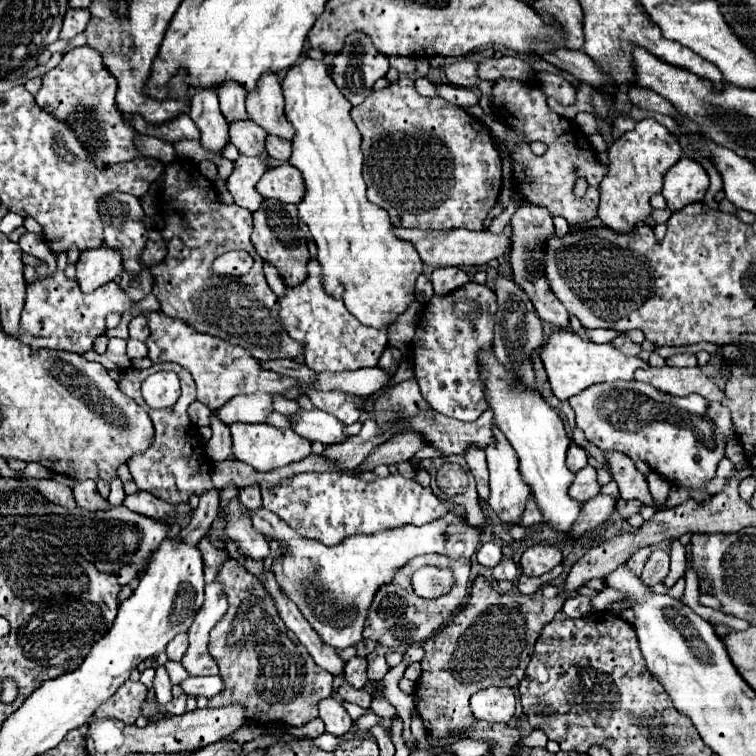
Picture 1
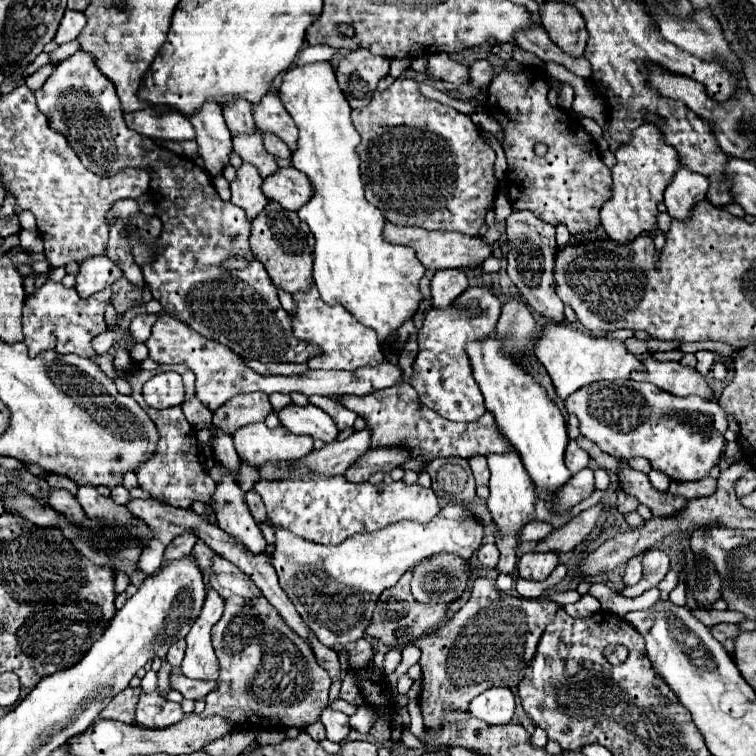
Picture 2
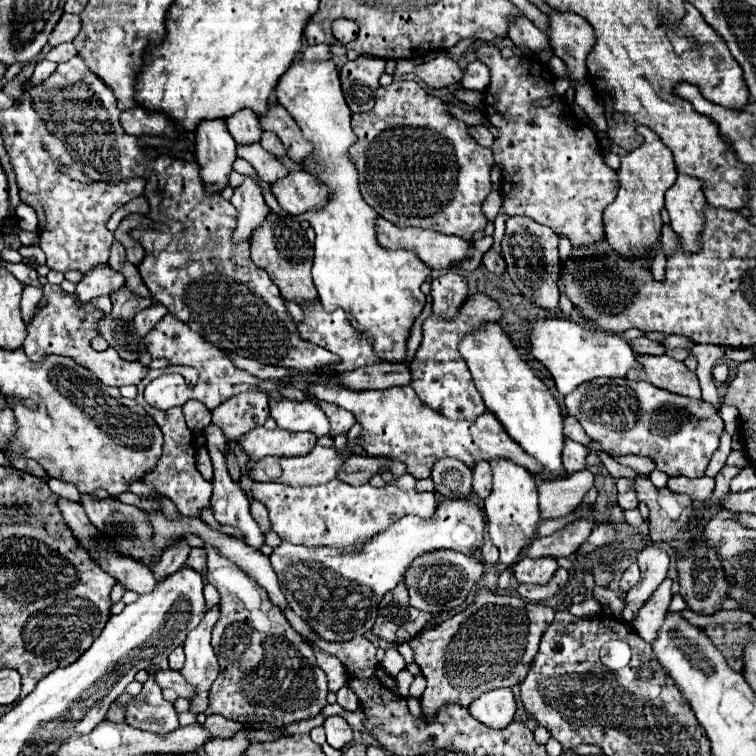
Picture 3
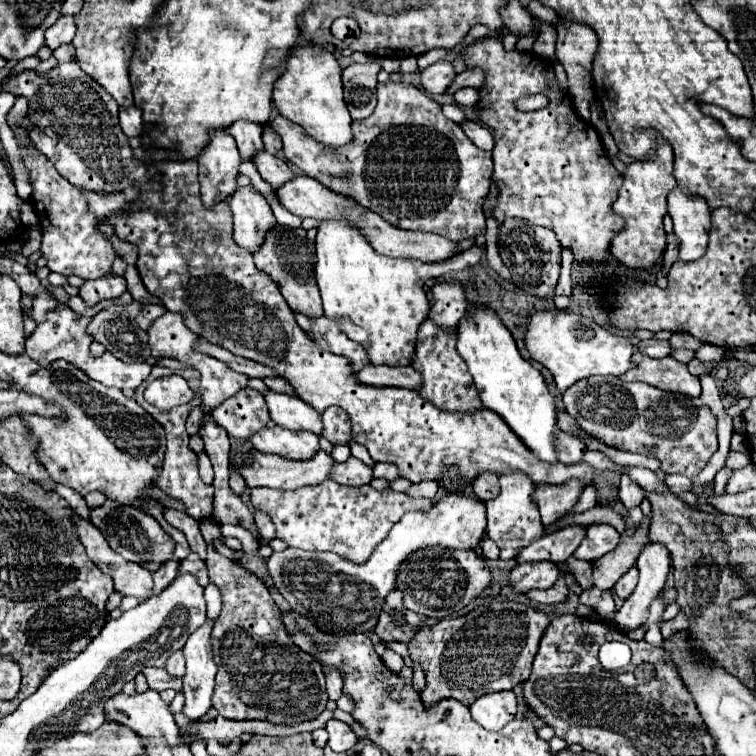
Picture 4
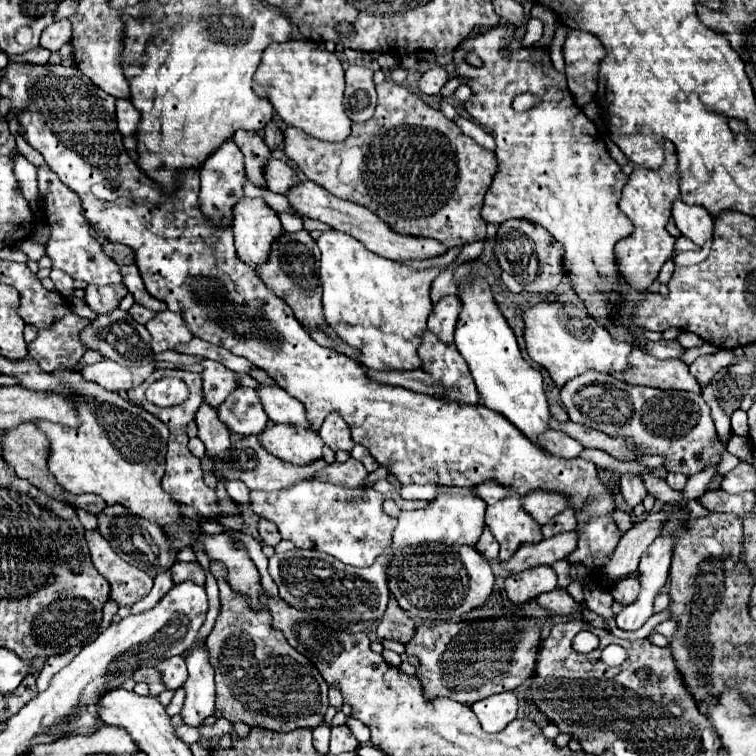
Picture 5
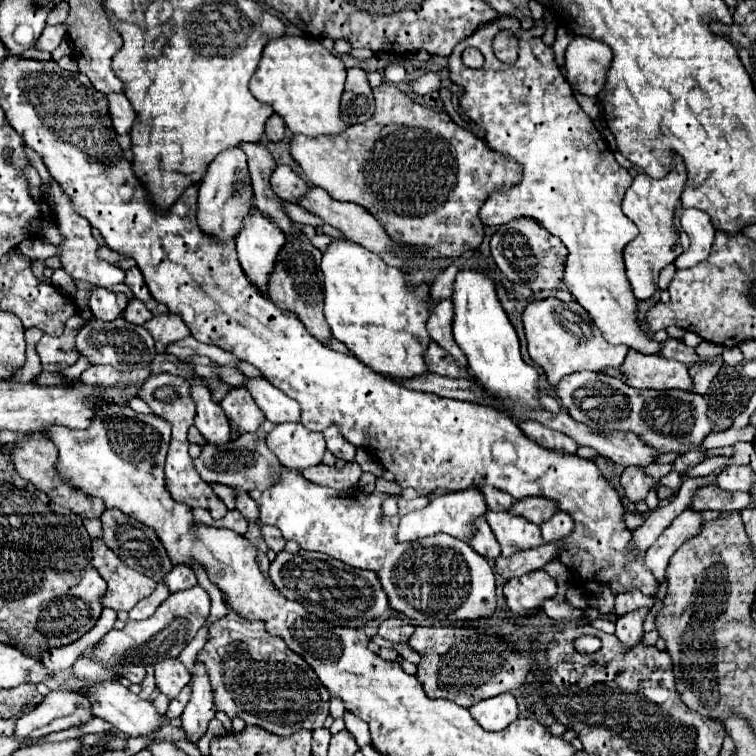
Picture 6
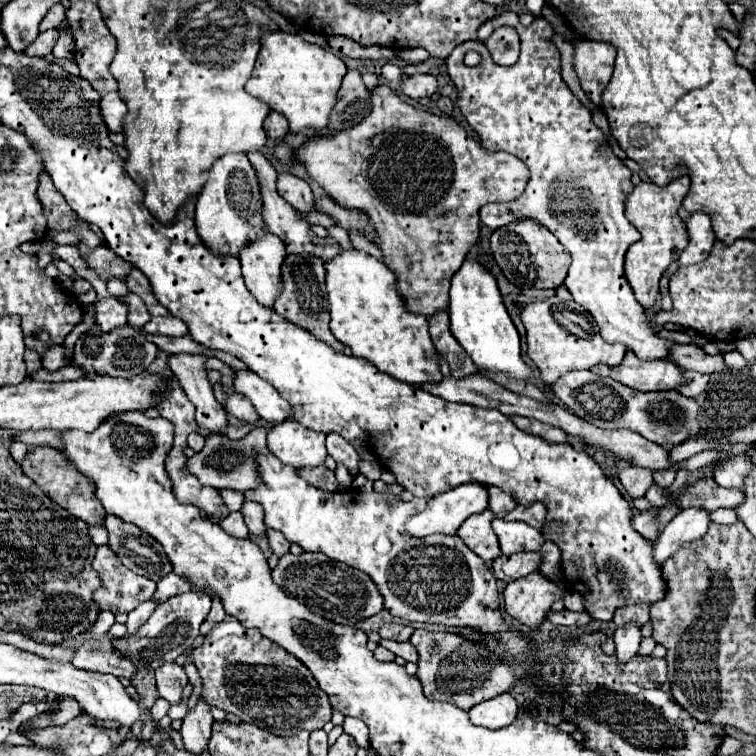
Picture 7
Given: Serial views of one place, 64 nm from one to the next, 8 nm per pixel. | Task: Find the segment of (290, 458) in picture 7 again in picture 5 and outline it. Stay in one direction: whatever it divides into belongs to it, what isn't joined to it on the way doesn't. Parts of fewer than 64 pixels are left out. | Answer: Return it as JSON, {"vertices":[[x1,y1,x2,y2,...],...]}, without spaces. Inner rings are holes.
{"vertices":[[276,424,258,434,262,448,292,464,310,464,322,458,322,438,314,430,304,430,288,424]]}

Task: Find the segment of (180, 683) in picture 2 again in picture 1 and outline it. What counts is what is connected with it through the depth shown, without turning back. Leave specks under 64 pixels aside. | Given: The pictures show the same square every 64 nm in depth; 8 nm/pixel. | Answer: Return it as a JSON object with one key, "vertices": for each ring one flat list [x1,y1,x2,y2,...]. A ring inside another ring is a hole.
{"vertices":[[218,674,216,676,190,676,180,686,188,696,206,696,206,698,212,698,224,690,224,682]]}

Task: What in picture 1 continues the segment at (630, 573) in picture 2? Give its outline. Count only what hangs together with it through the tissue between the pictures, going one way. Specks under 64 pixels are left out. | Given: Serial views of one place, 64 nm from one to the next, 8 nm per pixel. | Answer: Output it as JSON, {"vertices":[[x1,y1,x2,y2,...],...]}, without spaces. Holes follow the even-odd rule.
{"vertices":[[640,548,638,552,634,552,634,554,628,558,626,566,628,566,632,572,640,574,642,568,644,568,644,564,646,564,646,560,648,560,648,556,650,556,650,552,652,552,650,548]]}

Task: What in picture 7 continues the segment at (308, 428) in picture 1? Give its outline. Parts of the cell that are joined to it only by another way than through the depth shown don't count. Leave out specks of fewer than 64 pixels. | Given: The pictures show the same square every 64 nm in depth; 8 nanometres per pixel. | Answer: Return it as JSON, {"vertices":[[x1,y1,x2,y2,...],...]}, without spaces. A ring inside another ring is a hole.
{"vertices":[[236,372,234,390,250,398,256,412,270,424,280,424,292,418,292,404,288,404,276,392,276,388,272,388,266,380,262,380,254,372]]}

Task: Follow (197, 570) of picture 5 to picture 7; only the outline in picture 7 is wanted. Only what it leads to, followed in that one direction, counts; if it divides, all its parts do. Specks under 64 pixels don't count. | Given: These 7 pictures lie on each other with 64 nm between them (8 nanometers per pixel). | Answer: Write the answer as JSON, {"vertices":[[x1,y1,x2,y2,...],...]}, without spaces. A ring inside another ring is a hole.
{"vertices":[[170,572,168,576,164,576,164,580,158,582,158,590,154,592,154,598,164,602,176,594,182,594,182,592,190,592,192,590,192,584,186,576,178,576,174,572]]}

